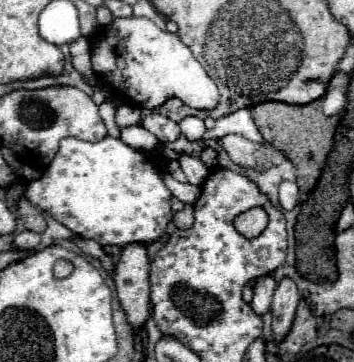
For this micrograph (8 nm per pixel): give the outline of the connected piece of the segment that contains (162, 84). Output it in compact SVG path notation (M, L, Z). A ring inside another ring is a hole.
M114 18L110 26L98 28L94 32L92 66L110 88L114 88L114 80L120 80L122 84L114 90L114 98L136 108L154 110L170 98L180 98L188 106L208 110L214 108L220 98L216 84L180 36L160 30L150 18Z

